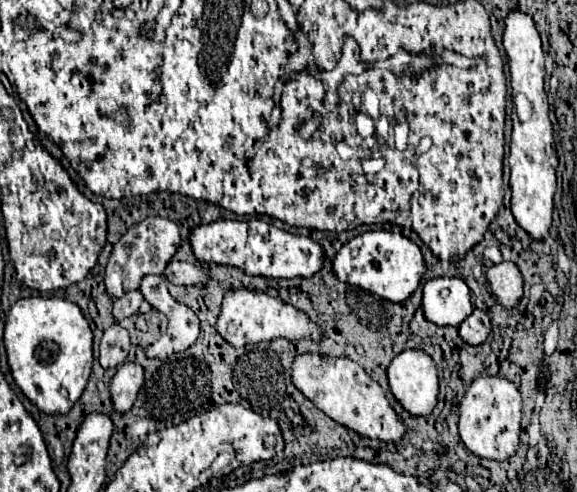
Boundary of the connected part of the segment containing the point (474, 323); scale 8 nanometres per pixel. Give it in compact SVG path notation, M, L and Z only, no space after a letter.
M474 309L468 319L460 325L460 337L470 345L480 345L490 335L490 317L482 309Z

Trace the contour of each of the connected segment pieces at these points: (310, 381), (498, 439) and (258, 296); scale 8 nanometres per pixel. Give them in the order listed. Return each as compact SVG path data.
M312 353L298 355L292 365L292 381L320 411L362 437L384 443L400 443L408 433L406 423L390 407L382 387L370 379L358 363L346 357L320 357Z
M480 377L474 379L460 403L460 437L468 451L482 459L504 461L518 449L520 435L522 397L514 383L504 377Z
M246 287L228 289L224 293L222 311L220 311L216 329L234 347L244 347L248 343L260 343L260 341L272 341L278 337L288 341L298 341L298 339L310 339L314 343L322 341L322 329L304 311L262 291L250 291L250 305L248 305Z

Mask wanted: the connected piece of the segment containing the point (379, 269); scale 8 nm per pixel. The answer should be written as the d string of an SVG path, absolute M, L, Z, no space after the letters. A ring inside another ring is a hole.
M366 231L352 241L348 241L334 259L334 271L340 281L358 285L382 299L400 303L408 299L420 285L426 273L426 263L420 247L394 231Z

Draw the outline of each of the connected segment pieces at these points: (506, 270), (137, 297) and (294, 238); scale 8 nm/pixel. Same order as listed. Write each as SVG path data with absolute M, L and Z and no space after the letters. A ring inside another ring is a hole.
M502 261L486 271L492 297L506 308L516 307L523 295L524 284L520 269L512 261Z
M140 290L127 292L123 297L116 299L113 303L112 314L114 316L115 321L120 321L127 316L131 316L136 314L139 311L140 313L148 313L152 307L144 301L144 297ZM142 303L142 305L140 305Z
M252 219L252 221L214 221L200 225L190 235L192 249L198 261L228 263L244 269L248 275L264 277L312 277L324 265L324 249L310 237L294 235L272 223Z

